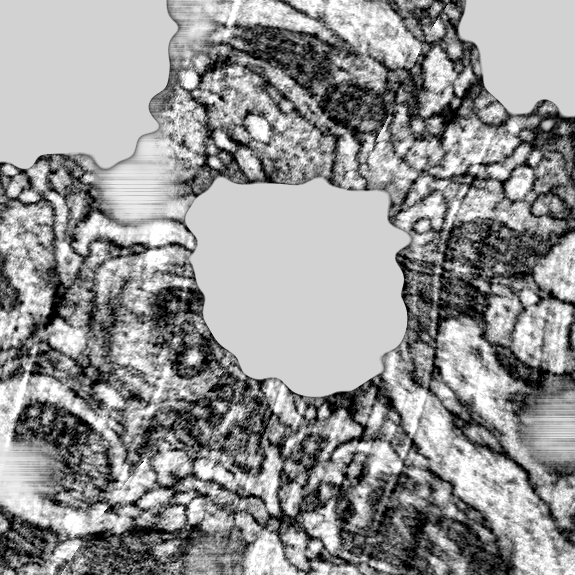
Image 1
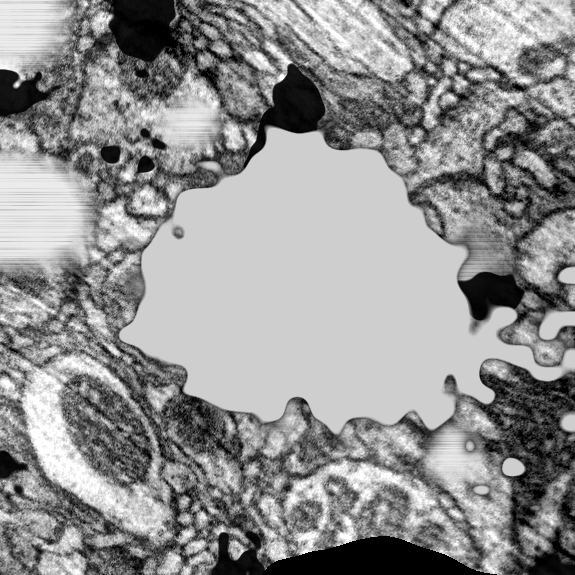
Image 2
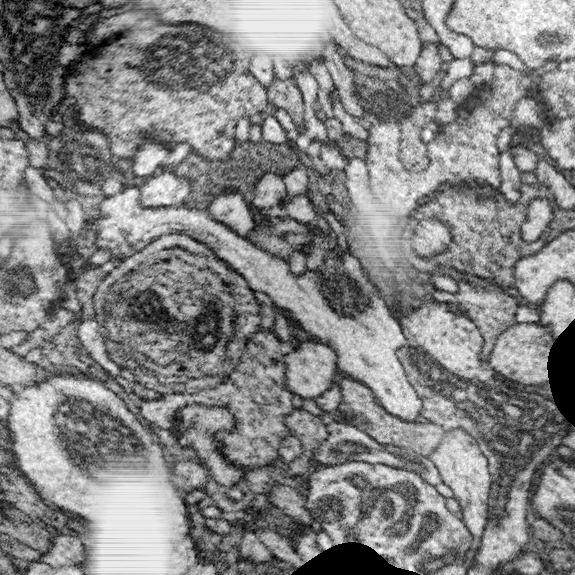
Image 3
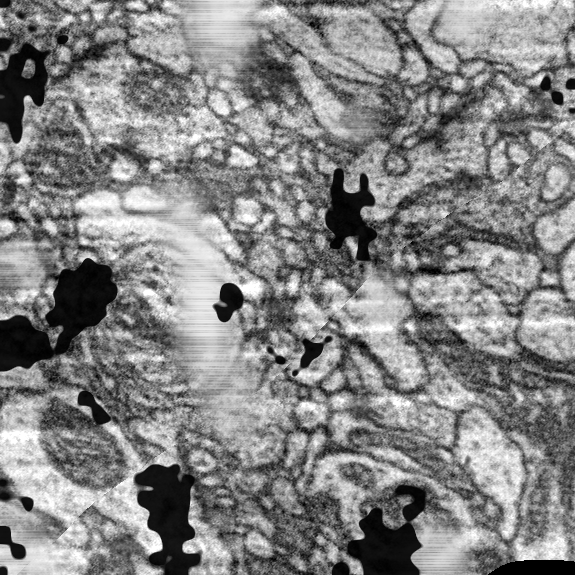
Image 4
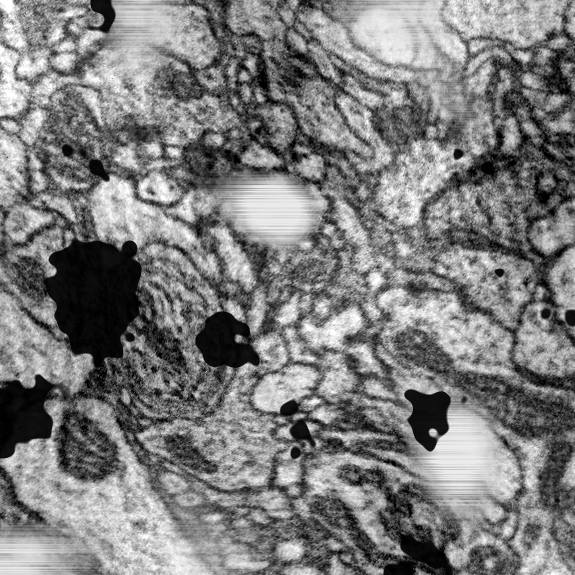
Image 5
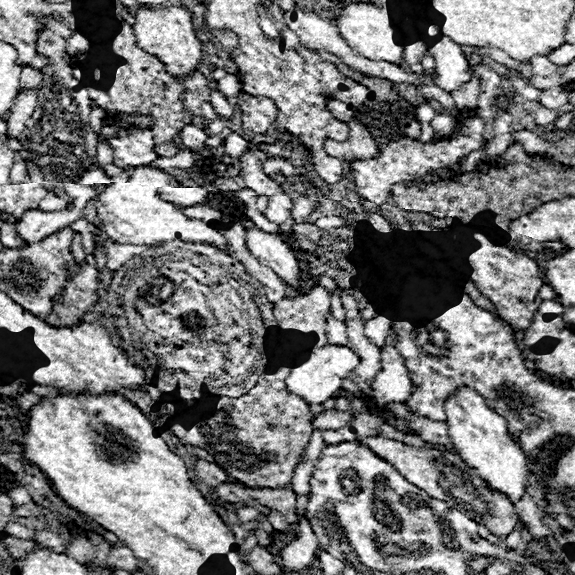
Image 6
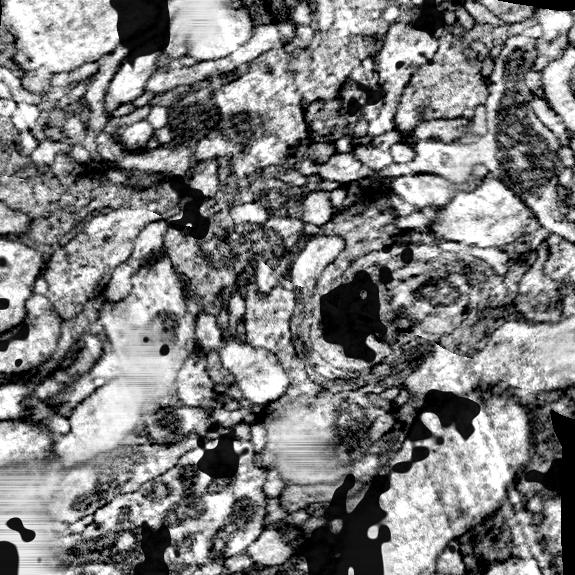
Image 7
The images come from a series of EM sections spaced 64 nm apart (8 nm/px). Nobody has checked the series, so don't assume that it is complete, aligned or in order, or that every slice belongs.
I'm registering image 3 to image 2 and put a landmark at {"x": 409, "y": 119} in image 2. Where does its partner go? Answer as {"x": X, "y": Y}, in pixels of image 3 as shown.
{"x": 421, "y": 108}

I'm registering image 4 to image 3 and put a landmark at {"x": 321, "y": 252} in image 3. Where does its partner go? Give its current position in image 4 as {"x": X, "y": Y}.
{"x": 301, "y": 264}

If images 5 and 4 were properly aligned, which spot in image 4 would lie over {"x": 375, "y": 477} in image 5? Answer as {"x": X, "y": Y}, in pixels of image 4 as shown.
{"x": 368, "y": 474}

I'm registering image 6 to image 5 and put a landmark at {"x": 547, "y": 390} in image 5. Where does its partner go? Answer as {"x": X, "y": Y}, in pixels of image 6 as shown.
{"x": 556, "y": 389}

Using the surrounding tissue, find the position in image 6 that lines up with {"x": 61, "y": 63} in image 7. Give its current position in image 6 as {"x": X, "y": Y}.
{"x": 517, "y": 49}

